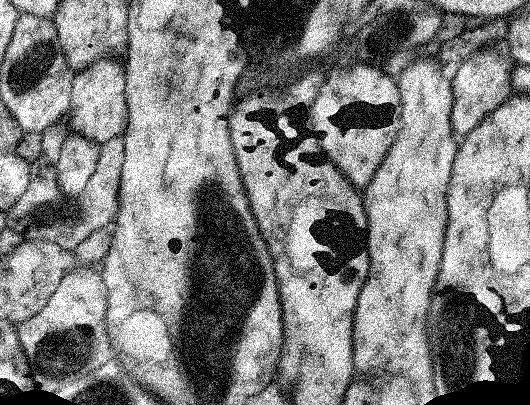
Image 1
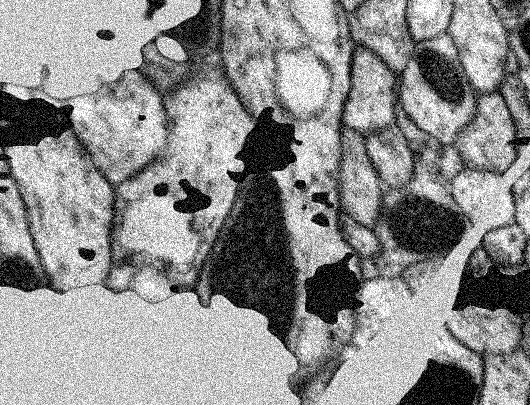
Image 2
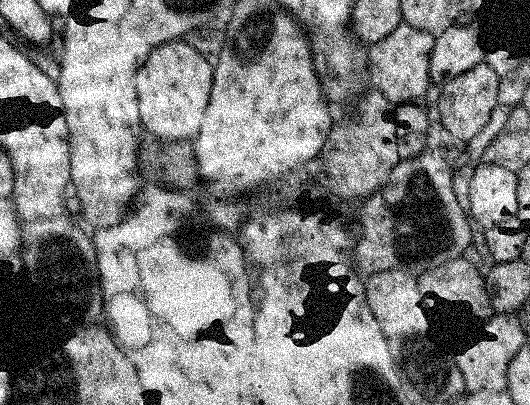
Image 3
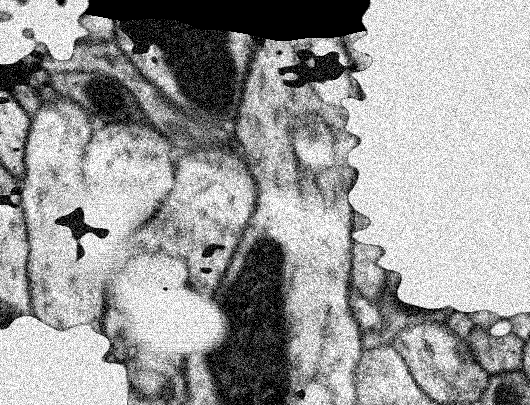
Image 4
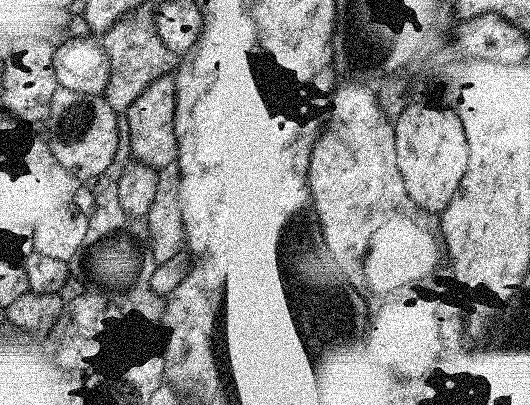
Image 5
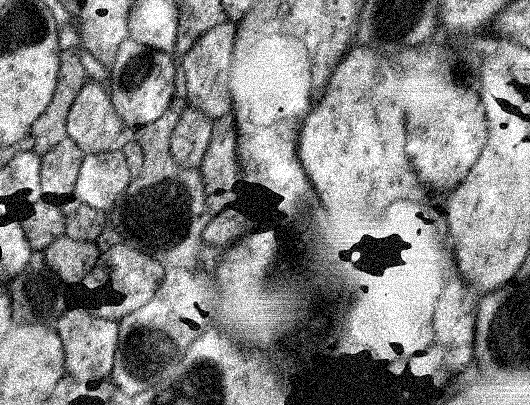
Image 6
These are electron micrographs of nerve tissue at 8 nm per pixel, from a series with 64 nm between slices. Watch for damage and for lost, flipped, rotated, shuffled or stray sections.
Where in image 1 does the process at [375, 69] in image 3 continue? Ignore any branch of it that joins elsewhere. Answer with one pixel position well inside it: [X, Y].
[100, 111]

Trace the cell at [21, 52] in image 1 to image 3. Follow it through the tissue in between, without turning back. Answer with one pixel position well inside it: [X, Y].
[464, 106]

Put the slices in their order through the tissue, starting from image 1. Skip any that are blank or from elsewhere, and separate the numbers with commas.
1, 4, 2, 5, 6, 3

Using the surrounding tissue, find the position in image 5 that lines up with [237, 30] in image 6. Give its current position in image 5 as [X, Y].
[185, 69]

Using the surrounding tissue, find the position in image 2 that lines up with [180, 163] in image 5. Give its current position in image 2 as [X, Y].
[335, 117]

